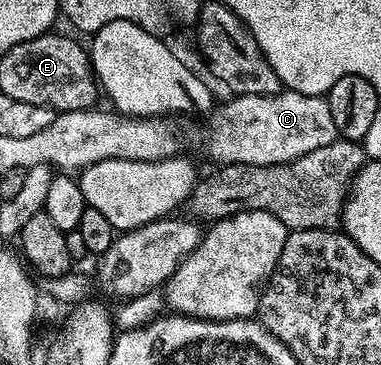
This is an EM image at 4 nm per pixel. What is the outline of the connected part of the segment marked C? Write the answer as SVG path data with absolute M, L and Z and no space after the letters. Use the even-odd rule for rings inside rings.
M284 88L279 94L238 94L229 99L225 106L217 105L207 115L204 142L216 164L273 166L306 156L314 148L326 148L338 137L327 97L306 96Z

